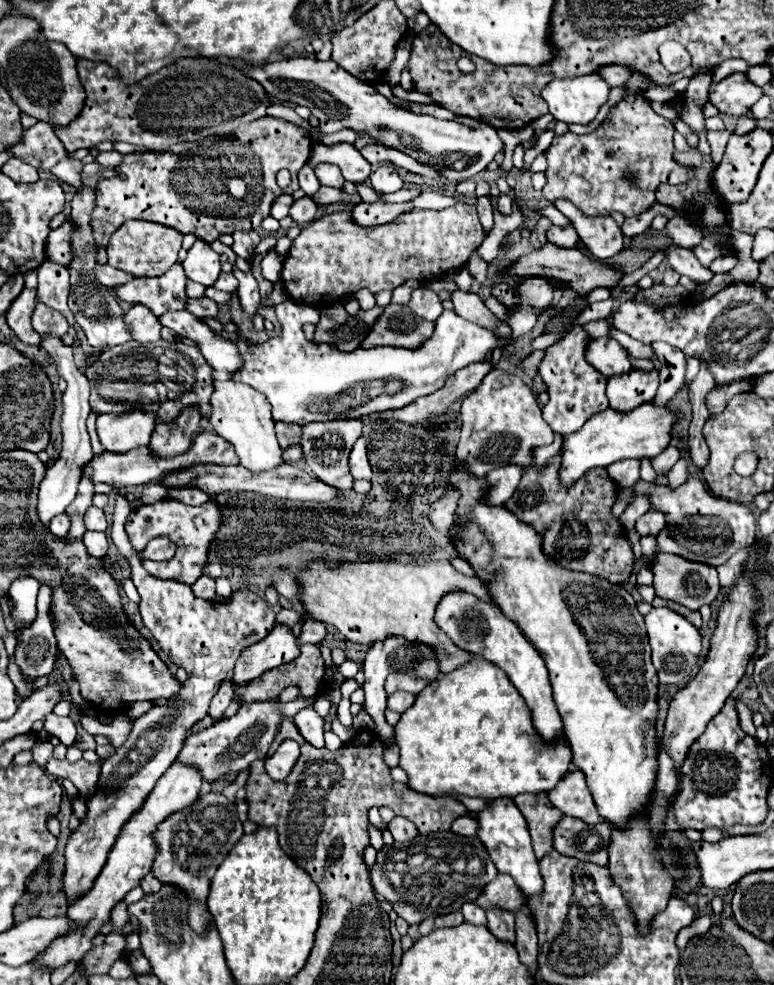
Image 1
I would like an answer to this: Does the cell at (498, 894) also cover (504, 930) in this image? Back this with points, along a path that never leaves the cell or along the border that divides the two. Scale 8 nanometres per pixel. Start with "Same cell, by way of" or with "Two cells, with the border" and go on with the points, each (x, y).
Two cells, with the border (486, 911), (498, 908), (501, 910), (511, 911), (515, 914)

